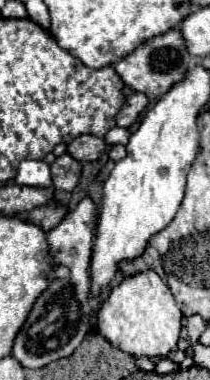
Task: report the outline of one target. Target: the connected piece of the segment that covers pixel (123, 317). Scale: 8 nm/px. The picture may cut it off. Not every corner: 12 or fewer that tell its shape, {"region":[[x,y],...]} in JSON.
{"region":[[156,271],[126,277],[98,331],[136,357],[176,351],[182,311]]}

